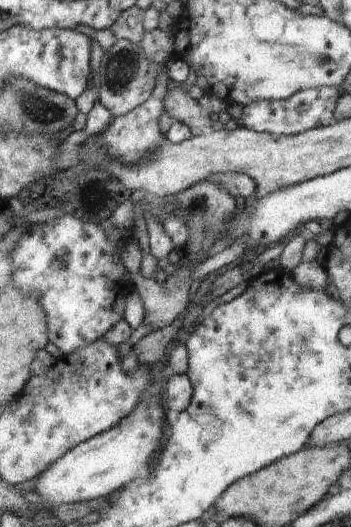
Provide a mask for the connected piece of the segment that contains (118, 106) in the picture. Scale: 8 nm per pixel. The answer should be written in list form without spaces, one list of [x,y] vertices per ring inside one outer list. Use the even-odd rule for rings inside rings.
[[[118,39],[115,44],[105,50],[99,66],[99,103],[101,103],[113,117],[128,114],[140,106],[151,96],[156,86],[157,71],[166,64],[150,62],[141,52],[139,44]]]

